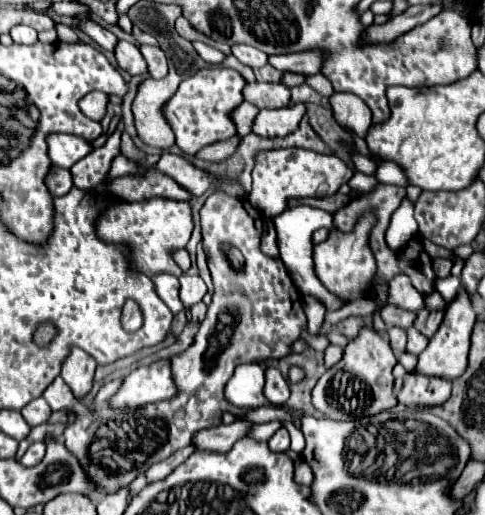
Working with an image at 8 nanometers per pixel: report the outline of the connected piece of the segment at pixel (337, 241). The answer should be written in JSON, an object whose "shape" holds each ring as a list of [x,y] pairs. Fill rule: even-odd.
{"shape":[[[365,216],[359,220],[353,232],[345,234],[339,230],[331,230],[329,238],[313,248],[313,262],[315,262],[315,274],[323,282],[323,286],[337,294],[339,298],[353,302],[357,298],[363,298],[369,292],[375,268],[373,268],[373,254],[369,250],[369,228],[373,224],[371,216]]]}

